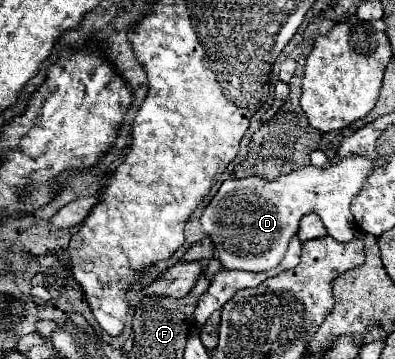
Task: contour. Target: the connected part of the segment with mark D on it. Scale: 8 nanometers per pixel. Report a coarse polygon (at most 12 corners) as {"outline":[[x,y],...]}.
{"outline":[[374,163],[226,179],[202,213],[222,269],[276,267],[298,221],[354,237]]}

